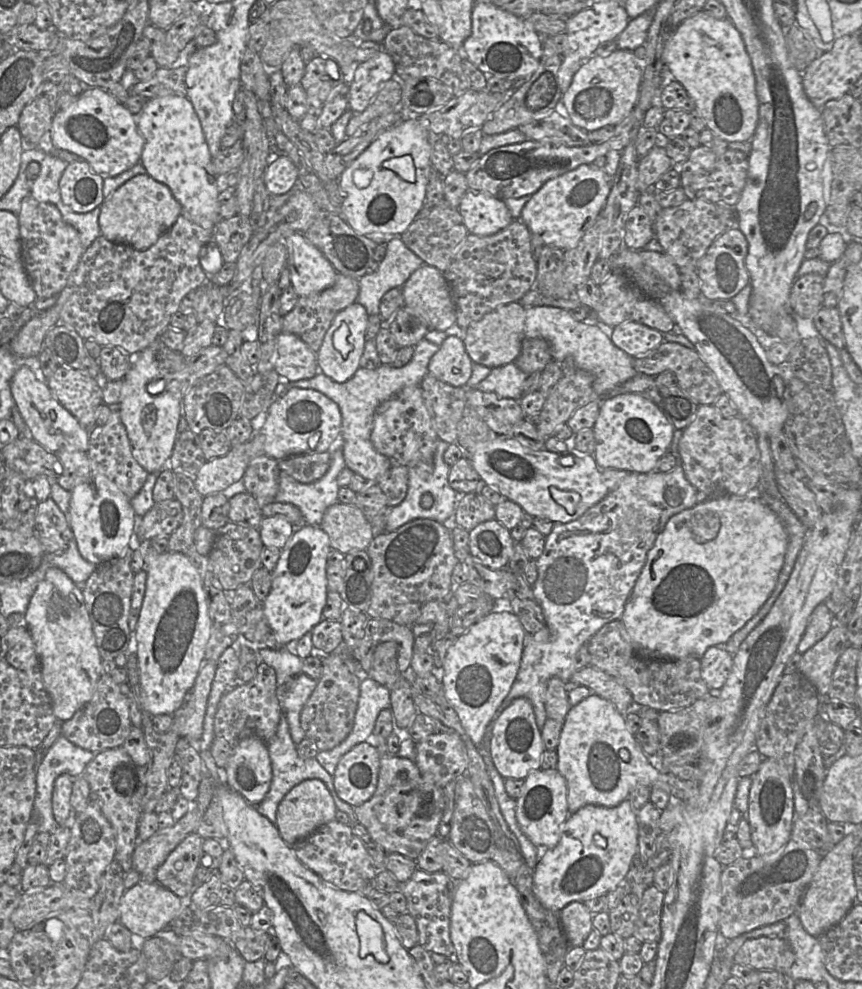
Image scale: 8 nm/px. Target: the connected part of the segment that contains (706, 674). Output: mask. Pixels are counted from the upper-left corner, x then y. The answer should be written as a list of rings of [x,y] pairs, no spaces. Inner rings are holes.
[[[711,646],[700,661],[701,675],[709,690],[719,692],[732,670],[733,655],[722,646]]]

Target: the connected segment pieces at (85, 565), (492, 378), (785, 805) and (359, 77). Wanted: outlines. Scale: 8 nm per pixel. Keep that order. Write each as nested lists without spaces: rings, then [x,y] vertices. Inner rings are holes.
[[[72,530],[68,547],[63,552],[46,554],[43,558],[48,559],[51,567],[62,570],[82,591],[97,566],[80,555]]]
[[[515,362],[491,369],[489,375],[476,387],[477,390],[495,393],[502,398],[520,400],[527,375]]]
[[[763,758],[759,770],[752,777],[748,821],[751,828],[752,842],[758,855],[774,853],[783,848],[791,839],[794,822],[794,792],[786,770],[775,759]]]
[[[381,50],[363,63],[357,64],[349,88],[349,109],[362,112],[375,98],[385,82],[395,77],[391,56]]]

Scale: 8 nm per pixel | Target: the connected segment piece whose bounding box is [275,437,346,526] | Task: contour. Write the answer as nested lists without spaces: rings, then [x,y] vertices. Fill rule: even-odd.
[[[341,437],[329,451],[332,455],[330,468],[322,478],[313,483],[303,484],[284,472],[279,474],[279,491],[275,500],[298,507],[305,523],[312,526],[319,526],[326,509],[338,503],[337,479],[346,467]]]

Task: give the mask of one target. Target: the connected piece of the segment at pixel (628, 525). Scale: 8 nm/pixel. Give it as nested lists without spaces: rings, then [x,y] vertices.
[[[674,429],[672,433],[669,451],[675,457],[676,465],[671,471],[629,472],[615,490],[580,518],[568,523],[554,523],[551,533],[545,538],[543,553],[536,560],[538,578],[533,585],[533,594],[542,609],[546,626],[532,636],[526,636],[517,678],[487,727],[483,742],[477,746],[493,782],[502,815],[519,842],[525,863],[533,869],[543,852],[522,832],[516,818],[516,800],[507,794],[505,779],[492,761],[490,741],[494,721],[513,700],[524,697],[533,706],[536,723],[542,734],[547,719],[547,681],[558,677],[565,683],[569,682],[576,671],[574,658],[579,649],[587,645],[589,639],[606,623],[622,617],[647,553],[667,521],[705,499],[685,477],[678,453],[682,432]]]

